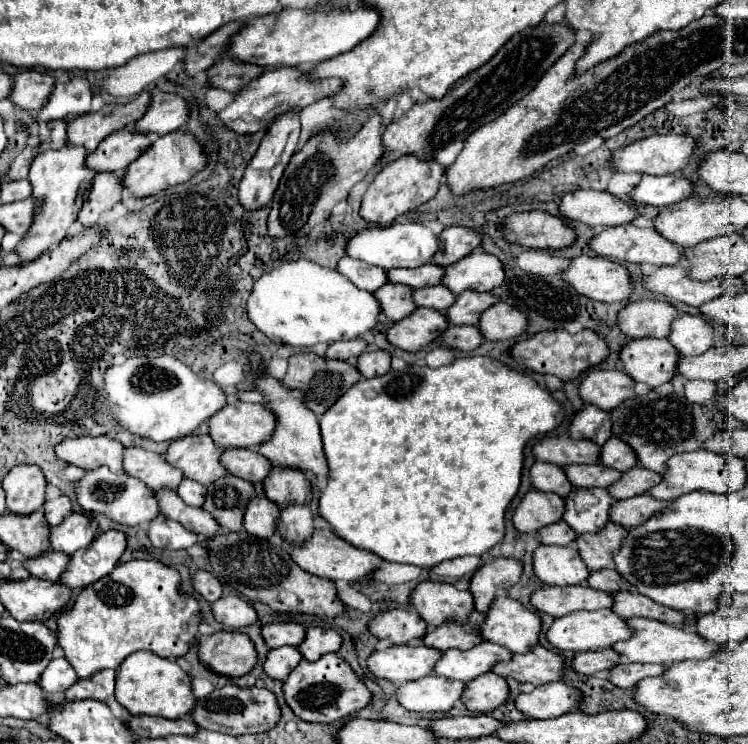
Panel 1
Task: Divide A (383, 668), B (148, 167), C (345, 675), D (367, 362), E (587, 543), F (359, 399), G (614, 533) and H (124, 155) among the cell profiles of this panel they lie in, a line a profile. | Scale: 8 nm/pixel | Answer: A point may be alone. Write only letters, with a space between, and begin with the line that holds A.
A
B
C
D
E G
F
H

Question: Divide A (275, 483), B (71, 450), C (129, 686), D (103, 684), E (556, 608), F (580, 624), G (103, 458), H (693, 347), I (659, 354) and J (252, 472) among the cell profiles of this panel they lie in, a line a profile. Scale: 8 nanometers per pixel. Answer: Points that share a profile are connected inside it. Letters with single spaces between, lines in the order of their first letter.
A
B G
C
D
E
F
H
I
J

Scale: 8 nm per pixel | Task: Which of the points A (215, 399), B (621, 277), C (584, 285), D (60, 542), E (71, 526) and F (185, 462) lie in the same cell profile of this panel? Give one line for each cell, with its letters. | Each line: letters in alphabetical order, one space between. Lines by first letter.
A
B C
D E
F

